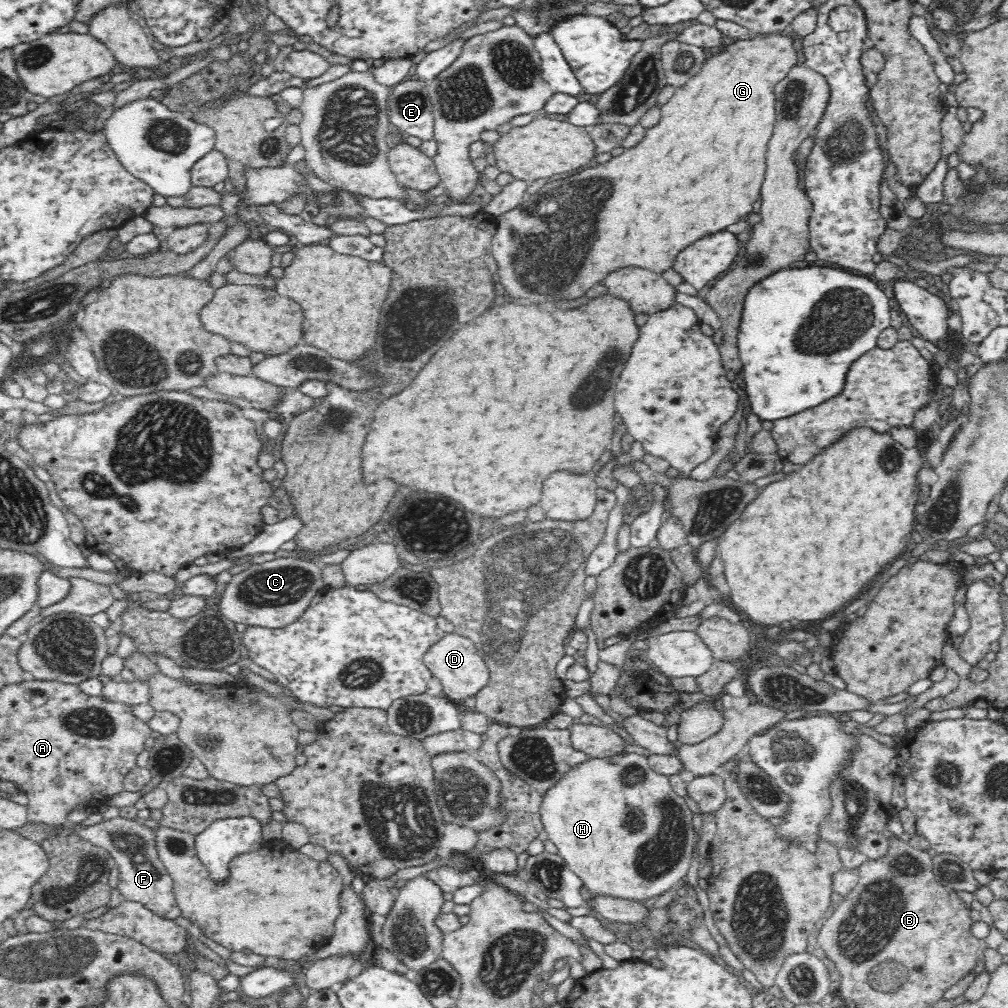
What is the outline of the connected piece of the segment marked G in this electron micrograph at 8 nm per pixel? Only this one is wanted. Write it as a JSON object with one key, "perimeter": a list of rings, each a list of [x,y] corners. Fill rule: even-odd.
{"perimeter":[[[782,34],[766,37],[755,36],[754,39],[748,41],[734,40],[732,44],[726,45],[722,52],[710,56],[702,64],[700,72],[694,78],[691,78],[682,86],[675,87],[672,99],[660,109],[661,118],[658,124],[646,128],[646,136],[640,144],[625,149],[620,155],[614,156],[609,161],[596,167],[568,174],[564,179],[559,180],[559,184],[558,182],[548,182],[543,186],[542,194],[537,196],[527,195],[524,202],[495,217],[496,228],[495,236],[491,238],[491,254],[498,267],[498,278],[502,280],[500,284],[504,284],[504,288],[508,290],[508,296],[510,298],[528,298],[524,304],[536,304],[536,300],[544,302],[542,298],[546,294],[550,298],[550,302],[556,304],[556,302],[562,302],[562,300],[568,300],[568,298],[570,300],[582,298],[584,292],[588,292],[590,288],[594,288],[598,284],[603,284],[606,276],[620,270],[620,268],[640,267],[662,275],[664,271],[673,268],[678,252],[682,252],[686,246],[694,244],[700,238],[704,239],[704,236],[726,231],[730,224],[736,224],[736,222],[740,222],[742,216],[750,214],[754,210],[754,202],[758,200],[758,196],[761,194],[760,186],[762,186],[764,180],[764,152],[766,152],[766,144],[768,144],[768,138],[771,137],[775,123],[777,99],[772,88],[787,75],[790,68],[796,65],[798,61],[796,53],[792,38]]]}

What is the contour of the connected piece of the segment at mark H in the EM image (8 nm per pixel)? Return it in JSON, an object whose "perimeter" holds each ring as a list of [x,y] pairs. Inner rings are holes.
{"perimeter":[[[624,753],[582,762],[545,792],[539,812],[543,830],[558,848],[557,853],[595,896],[644,902],[678,886],[690,870],[696,835],[693,813],[672,789],[668,777],[654,772],[644,755]]]}

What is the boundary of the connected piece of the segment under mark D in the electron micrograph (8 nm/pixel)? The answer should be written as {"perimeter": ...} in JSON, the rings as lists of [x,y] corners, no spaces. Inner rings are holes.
{"perimeter":[[[456,631],[445,633],[436,644],[433,644],[424,653],[423,663],[442,683],[445,697],[457,703],[464,698],[476,696],[490,682],[490,669],[478,654],[472,638],[458,634]]]}

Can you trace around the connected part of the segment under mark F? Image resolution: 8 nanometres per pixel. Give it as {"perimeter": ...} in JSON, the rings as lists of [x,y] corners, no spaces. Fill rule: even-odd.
{"perimeter":[[[118,816],[90,826],[80,825],[76,832],[112,855],[119,870],[117,886],[126,902],[142,903],[158,916],[170,920],[175,920],[182,915],[176,902],[174,879],[157,856],[150,826]]]}

